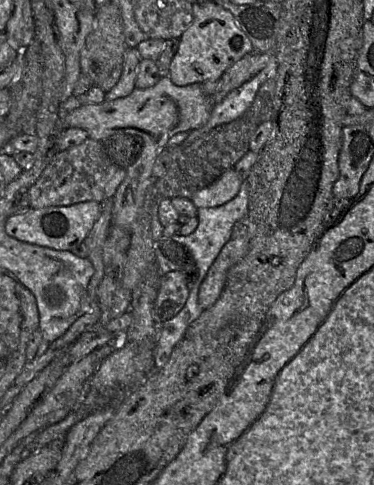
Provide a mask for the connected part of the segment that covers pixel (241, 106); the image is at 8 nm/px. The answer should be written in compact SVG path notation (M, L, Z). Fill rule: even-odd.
M273 53L266 67L214 104L207 123L203 125L203 131L207 133L221 124L241 117L251 107L260 86L269 79L276 80L276 77L277 57Z

